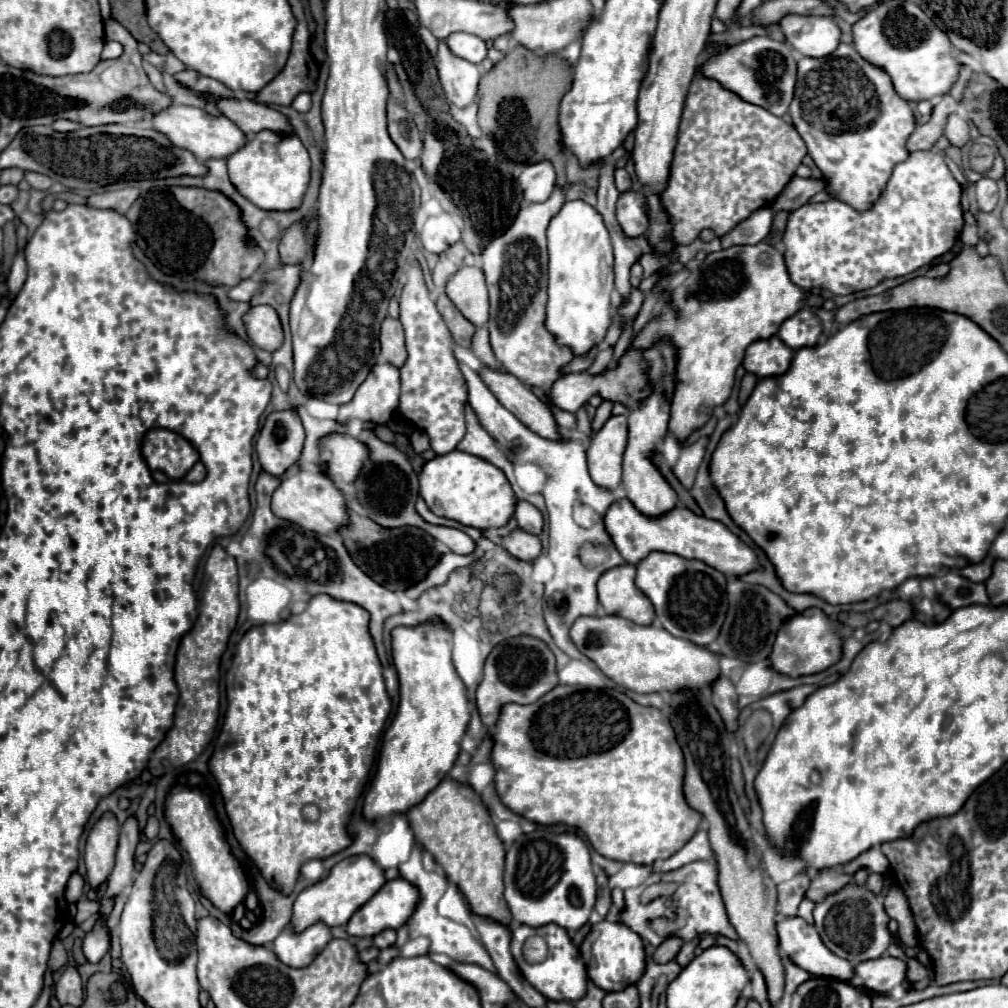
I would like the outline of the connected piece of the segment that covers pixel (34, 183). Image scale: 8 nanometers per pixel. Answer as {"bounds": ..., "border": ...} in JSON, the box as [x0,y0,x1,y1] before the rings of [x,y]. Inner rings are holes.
{"bounds":[24,171,52,191],"border":[[[28,171],[24,179],[30,183],[32,189],[40,189],[40,191],[50,189],[50,185],[52,185],[52,179],[46,177],[46,175],[42,175],[42,173],[32,173],[32,171]]]}

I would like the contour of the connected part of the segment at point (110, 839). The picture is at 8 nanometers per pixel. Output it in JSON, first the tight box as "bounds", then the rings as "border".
{"bounds":[84,811,120,889],"border":[[[108,811],[94,823],[94,827],[86,839],[84,861],[86,861],[86,869],[88,869],[88,881],[94,889],[98,889],[100,883],[104,879],[108,879],[108,875],[114,869],[118,831],[120,831],[120,825],[116,821],[116,815]]]}

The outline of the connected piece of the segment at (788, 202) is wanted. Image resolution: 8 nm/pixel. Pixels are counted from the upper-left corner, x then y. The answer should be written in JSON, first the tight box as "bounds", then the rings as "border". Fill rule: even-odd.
{"bounds":[770,177,824,213],"border":[[[792,177],[790,183],[782,189],[782,193],[774,199],[770,209],[774,213],[778,211],[796,211],[798,207],[806,205],[812,195],[820,193],[824,189],[824,181],[814,181],[814,179],[800,179]]]}

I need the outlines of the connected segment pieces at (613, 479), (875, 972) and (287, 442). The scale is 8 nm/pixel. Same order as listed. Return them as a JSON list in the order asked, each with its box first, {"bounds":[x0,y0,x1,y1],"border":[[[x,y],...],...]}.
[{"bounds":[586,417,628,491],"border":[[[610,417],[606,425],[594,435],[586,459],[592,481],[608,491],[620,485],[622,477],[622,455],[628,443],[628,423],[626,417]]]},{"bounds":[856,955,906,993],"border":[[[882,955],[880,959],[862,961],[856,965],[856,977],[860,977],[864,987],[874,993],[890,993],[892,987],[906,979],[906,971],[906,961],[890,955]]]},{"bounds":[256,409,304,475],"border":[[[286,409],[270,413],[256,441],[262,469],[270,475],[282,475],[292,463],[300,459],[302,443],[304,427],[294,411]]]}]

